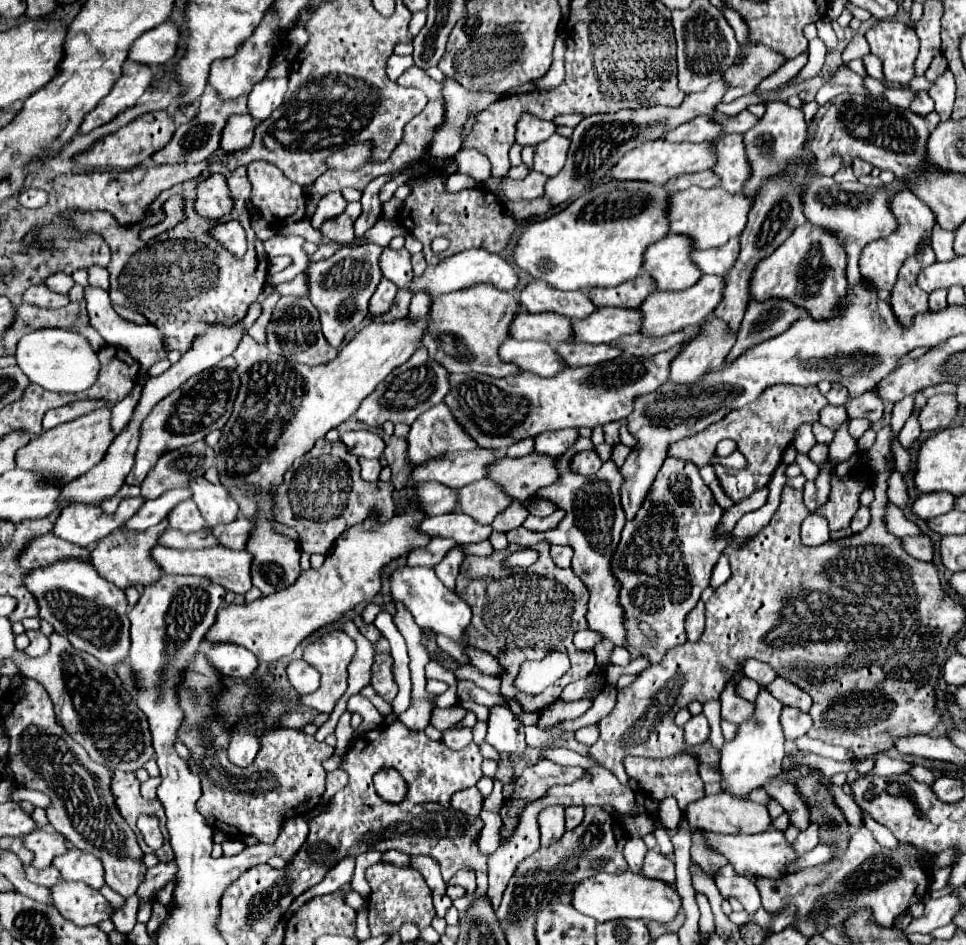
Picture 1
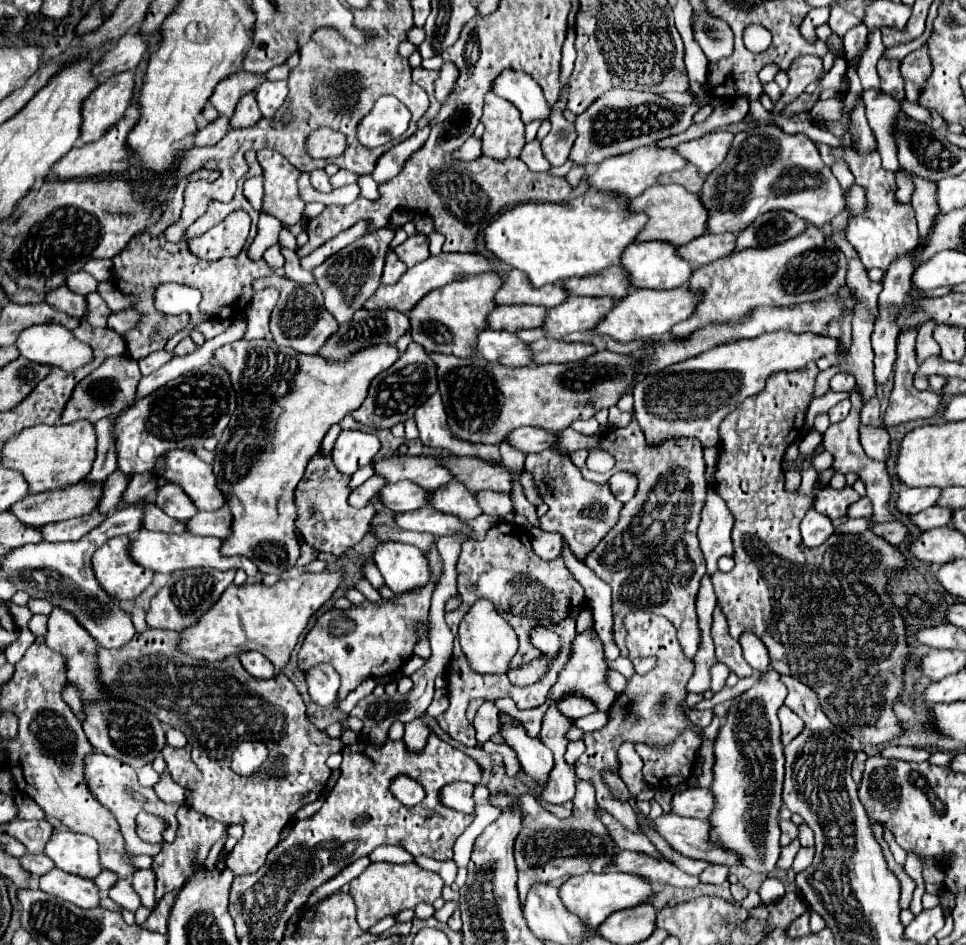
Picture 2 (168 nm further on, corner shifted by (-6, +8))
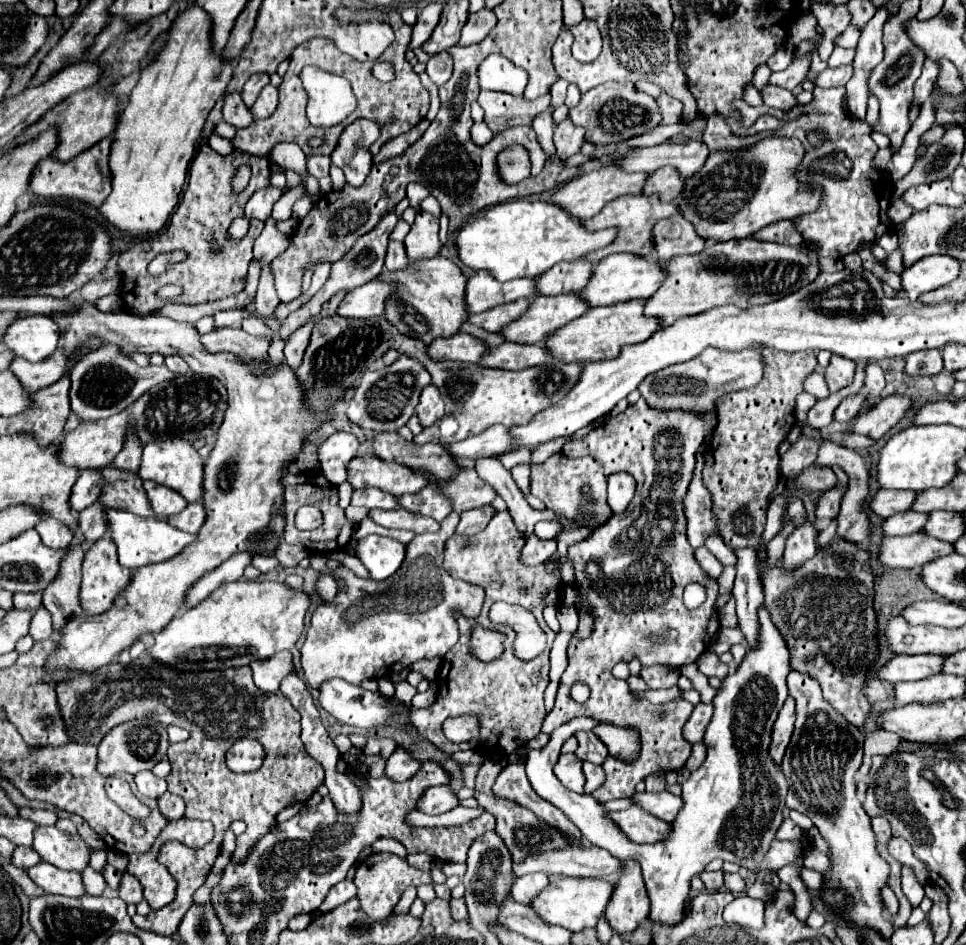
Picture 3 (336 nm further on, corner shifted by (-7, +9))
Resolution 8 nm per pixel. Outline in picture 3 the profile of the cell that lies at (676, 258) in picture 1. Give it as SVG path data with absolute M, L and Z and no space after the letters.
M614 253L604 257L594 269L590 285L580 291L582 297L590 299L592 307L598 305L614 305L618 301L630 301L630 299L648 299L652 297L658 287L664 283L668 273L660 267L658 261L648 261L646 257L632 255L632 253Z

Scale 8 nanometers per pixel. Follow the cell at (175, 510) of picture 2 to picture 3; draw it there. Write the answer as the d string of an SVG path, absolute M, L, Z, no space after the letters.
M144 481L144 489L148 493L152 509L156 509L156 513L160 513L160 517L176 515L188 505L184 501L184 497L180 497L180 493L176 493L174 489L168 489L164 485L158 485L154 481Z

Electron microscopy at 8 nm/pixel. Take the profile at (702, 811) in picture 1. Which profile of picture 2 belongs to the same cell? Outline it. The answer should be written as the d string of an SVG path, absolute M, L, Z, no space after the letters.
M687 788L673 796L671 812L685 818L707 820L713 810L713 794L707 788Z

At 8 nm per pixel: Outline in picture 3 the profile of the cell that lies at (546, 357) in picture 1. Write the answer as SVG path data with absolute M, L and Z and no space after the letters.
M456 333L444 341L434 341L430 347L430 357L436 361L466 361L466 363L480 363L480 359L486 355L488 345L486 341L468 335L468 333Z

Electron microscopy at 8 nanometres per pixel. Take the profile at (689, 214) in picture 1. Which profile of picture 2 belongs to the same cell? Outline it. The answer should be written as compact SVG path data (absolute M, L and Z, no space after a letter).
M667 184L667 186L653 186L647 192L643 192L639 198L629 200L627 204L629 212L643 212L647 214L647 226L643 226L641 234L637 234L635 242L667 242L673 246L687 244L689 240L705 234L705 224L707 224L707 210L703 208L699 194L689 194L683 190L683 186L677 184Z

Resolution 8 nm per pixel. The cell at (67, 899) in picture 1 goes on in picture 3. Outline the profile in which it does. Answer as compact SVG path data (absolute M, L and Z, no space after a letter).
M46 861L28 869L28 875L46 893L56 893L66 897L82 897L86 893L82 875L78 871L64 871L54 865L48 865Z

